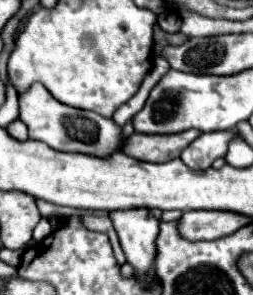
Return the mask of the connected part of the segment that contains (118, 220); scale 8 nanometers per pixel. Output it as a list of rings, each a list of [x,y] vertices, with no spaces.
[[[147,208],[115,210],[109,216],[119,234],[127,262],[135,266],[135,276],[141,278],[149,268],[153,268],[159,220]]]

